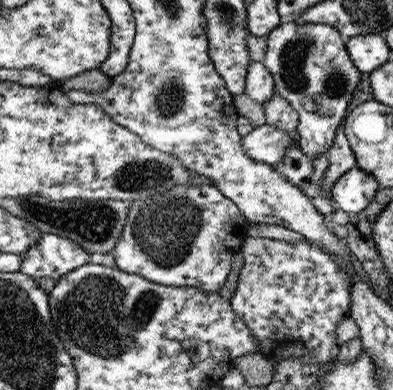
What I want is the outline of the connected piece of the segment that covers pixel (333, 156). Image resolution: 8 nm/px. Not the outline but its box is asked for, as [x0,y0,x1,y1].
[323,131,357,199]

